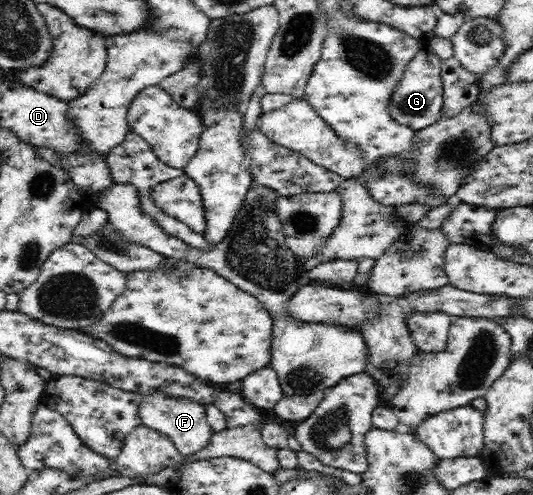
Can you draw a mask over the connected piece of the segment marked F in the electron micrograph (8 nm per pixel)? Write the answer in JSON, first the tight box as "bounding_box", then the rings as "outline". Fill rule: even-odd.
{"bounding_box":[138,388,212,456],"outline":[[[148,388],[148,392],[140,393],[138,416],[140,422],[148,428],[166,435],[175,447],[185,456],[194,455],[207,445],[212,436],[205,417],[205,406],[188,397],[174,396],[163,389]]]}

